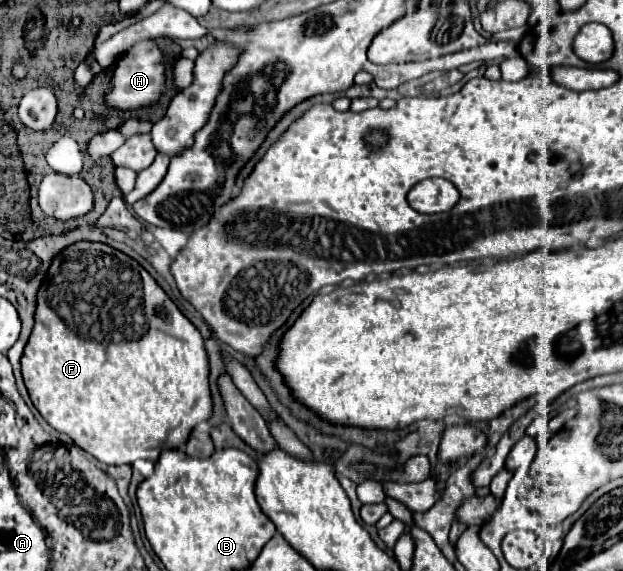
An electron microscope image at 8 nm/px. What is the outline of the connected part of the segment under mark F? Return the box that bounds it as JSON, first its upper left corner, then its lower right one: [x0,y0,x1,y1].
[22,243,212,465]

